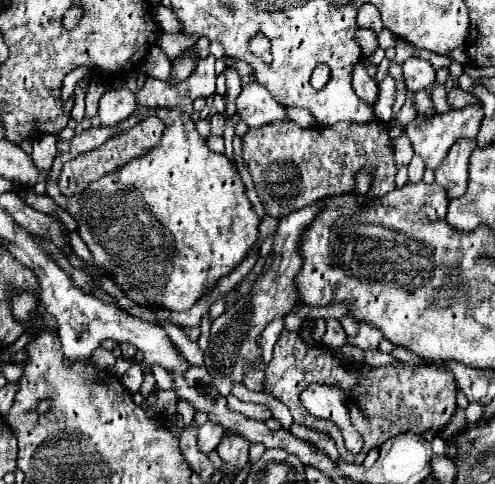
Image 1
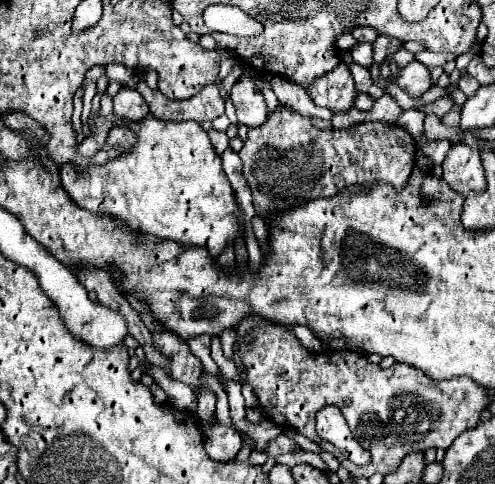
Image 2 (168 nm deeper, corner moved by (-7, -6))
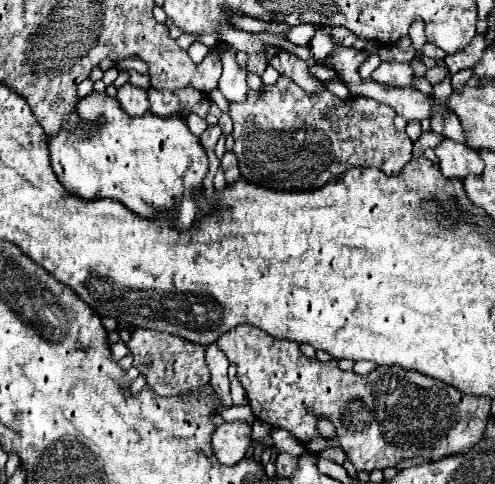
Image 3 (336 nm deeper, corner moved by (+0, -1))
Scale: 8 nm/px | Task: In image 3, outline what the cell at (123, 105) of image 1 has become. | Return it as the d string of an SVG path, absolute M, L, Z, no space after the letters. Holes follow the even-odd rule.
M125 83L123 87L117 89L117 101L127 115L141 115L147 113L149 109L147 93L139 87L133 87L131 83Z

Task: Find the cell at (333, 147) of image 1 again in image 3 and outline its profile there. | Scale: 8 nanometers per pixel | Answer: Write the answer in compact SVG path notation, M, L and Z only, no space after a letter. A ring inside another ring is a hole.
M285 75L273 85L263 85L261 91L249 91L245 103L231 103L229 115L235 125L233 153L239 161L241 175L259 187L277 191L319 189L351 167L377 167L385 175L397 175L411 161L411 139L405 131L395 129L395 113L389 105L367 97L351 97L351 101L343 101L329 91L307 95Z

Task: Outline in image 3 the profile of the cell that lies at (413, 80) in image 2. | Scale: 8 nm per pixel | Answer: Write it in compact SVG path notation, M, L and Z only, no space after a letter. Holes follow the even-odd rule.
M389 61L389 63L381 63L371 73L371 79L377 83L383 83L383 85L391 85L391 87L411 87L415 73L409 63Z

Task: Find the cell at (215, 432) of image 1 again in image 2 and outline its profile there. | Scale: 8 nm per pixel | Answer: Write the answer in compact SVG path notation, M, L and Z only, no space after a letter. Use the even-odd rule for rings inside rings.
M214 424L204 434L204 448L216 462L230 462L242 448L242 436L236 428Z

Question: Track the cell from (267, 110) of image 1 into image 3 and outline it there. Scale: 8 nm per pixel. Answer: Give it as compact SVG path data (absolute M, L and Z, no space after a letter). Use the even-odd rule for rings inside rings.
M227 47L227 53L221 57L223 61L223 75L219 79L219 91L231 103L241 103L247 97L247 69L235 63L235 49Z

